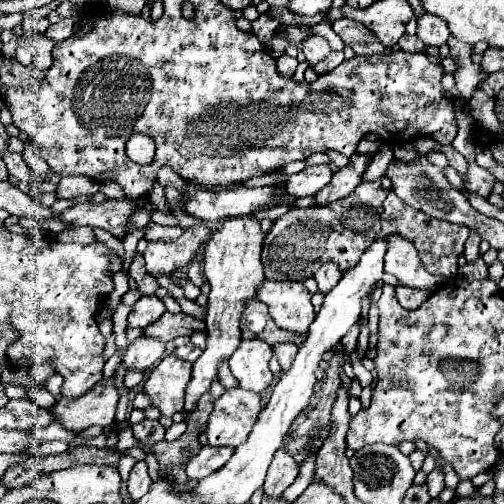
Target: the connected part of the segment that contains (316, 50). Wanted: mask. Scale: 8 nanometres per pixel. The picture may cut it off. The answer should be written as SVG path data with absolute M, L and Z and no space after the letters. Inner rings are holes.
M310 36L304 42L302 52L304 52L304 56L306 56L306 60L310 64L318 64L322 58L326 58L330 54L330 46L328 46L328 42L322 36Z

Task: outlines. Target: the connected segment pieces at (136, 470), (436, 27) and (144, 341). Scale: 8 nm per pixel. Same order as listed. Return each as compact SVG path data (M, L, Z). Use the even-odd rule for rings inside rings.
M136 462L132 472L130 472L130 478L128 478L128 492L130 492L134 502L138 502L146 494L146 490L150 488L150 482L152 482L152 478L148 476L146 464L144 462Z
M424 14L424 16L418 18L416 36L426 46L442 46L448 40L450 30L448 30L448 24L442 18L438 18L434 14Z
M136 338L134 342L128 344L124 352L124 366L126 368L138 368L138 370L148 370L154 366L164 356L166 344L154 338Z

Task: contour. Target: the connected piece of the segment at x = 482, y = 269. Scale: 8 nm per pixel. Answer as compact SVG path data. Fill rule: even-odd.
M480 256L478 260L468 262L466 266L462 266L460 272L462 272L462 276L468 278L468 280L486 280L486 278L488 278L488 266L486 266L486 262L482 260L482 256Z

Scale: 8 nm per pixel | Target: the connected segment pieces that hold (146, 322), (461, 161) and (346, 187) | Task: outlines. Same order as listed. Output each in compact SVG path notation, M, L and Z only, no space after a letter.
M142 296L128 314L128 326L130 328L146 328L154 324L164 314L164 304L160 298L154 296Z
M442 146L442 152L444 152L444 156L448 158L448 162L450 162L450 166L458 172L458 176L462 178L462 190L466 190L466 170L468 170L468 160L460 154L460 152L456 152L452 146Z
M354 154L350 156L350 166L338 170L330 184L326 184L316 196L314 196L314 204L316 206L326 206L334 200L340 200L340 198L346 198L362 180L362 174L368 166L370 158L364 156L364 154Z

